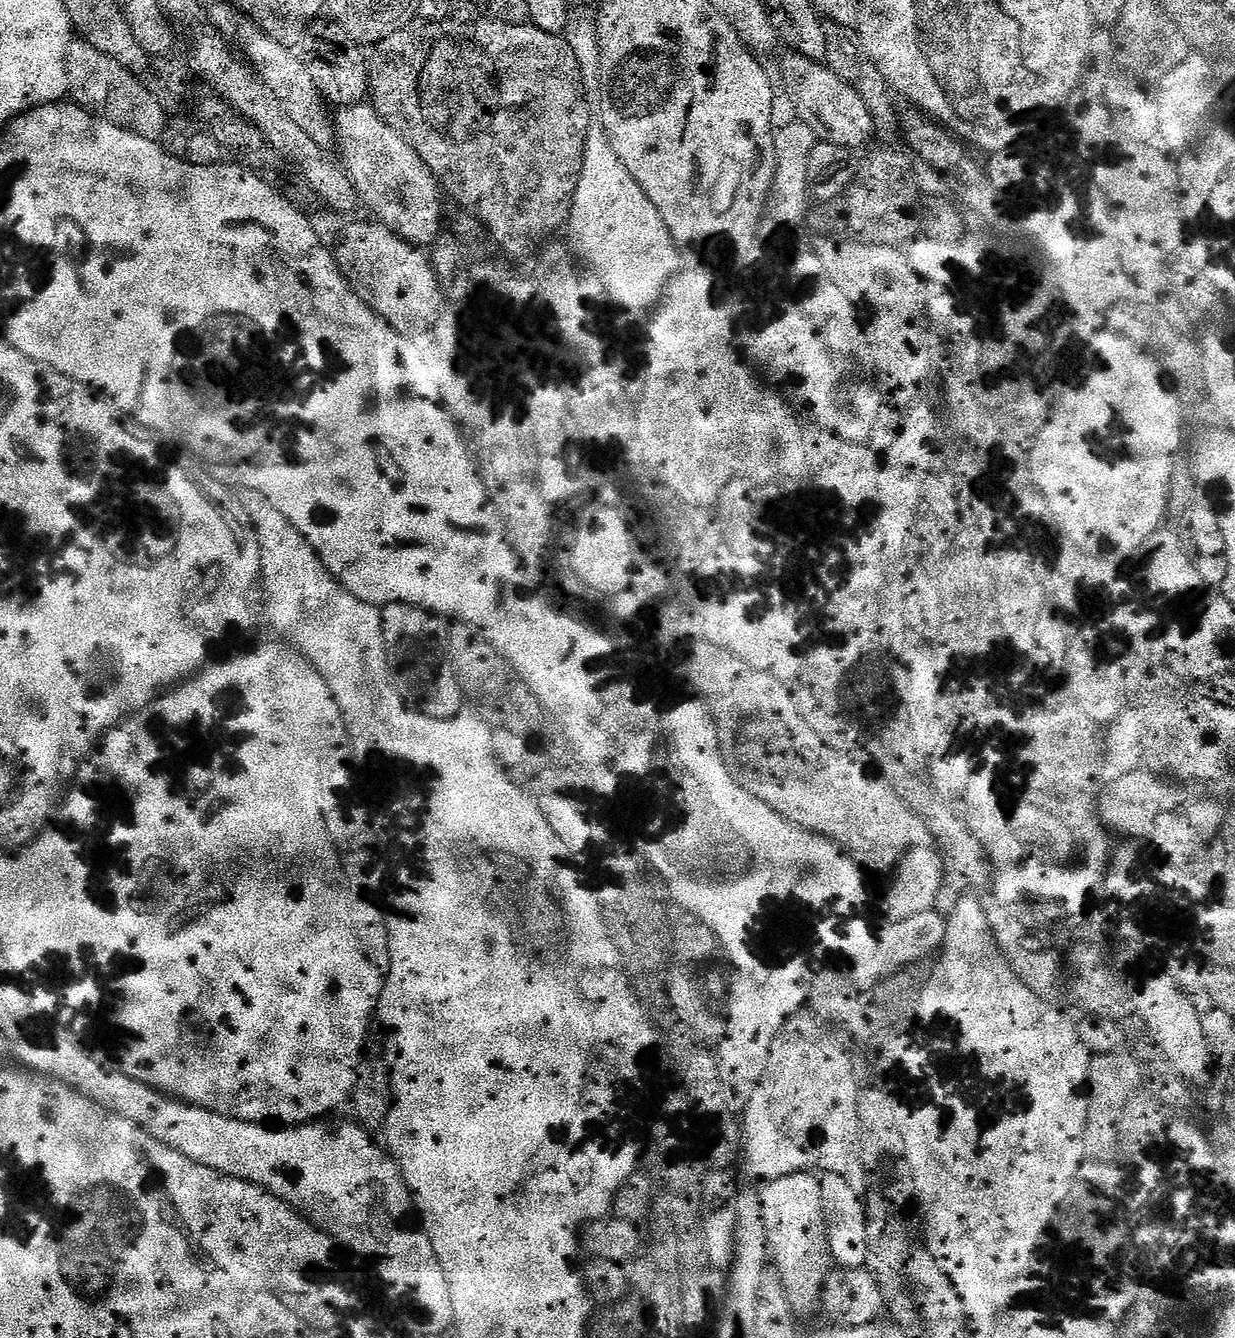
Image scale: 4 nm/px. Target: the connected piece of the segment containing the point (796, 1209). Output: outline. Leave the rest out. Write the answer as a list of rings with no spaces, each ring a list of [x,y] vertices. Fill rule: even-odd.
[[[805,1170],[767,1181],[760,1192],[770,1256],[775,1271],[780,1273],[780,1280],[786,1286],[790,1306],[797,1310],[821,1307],[828,1273],[834,1268],[820,1180],[810,1173]]]

